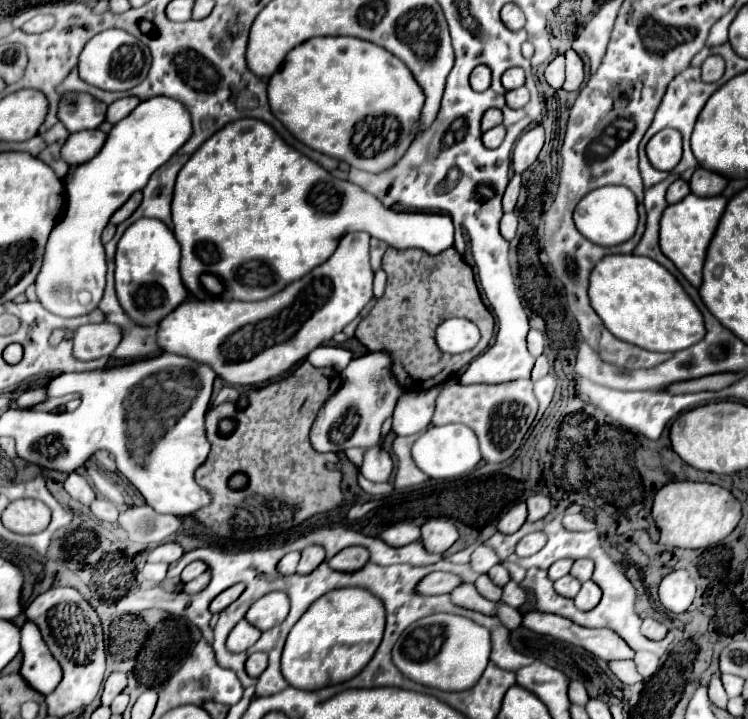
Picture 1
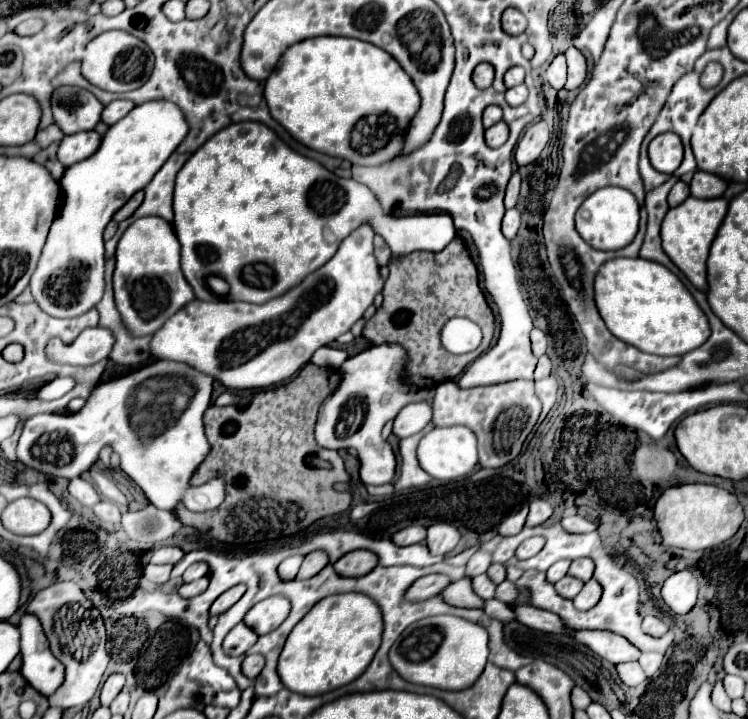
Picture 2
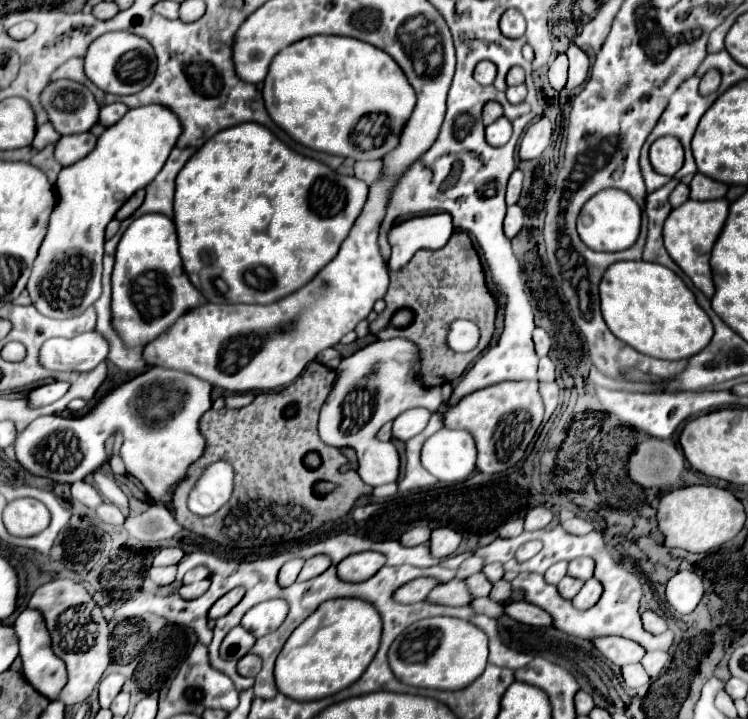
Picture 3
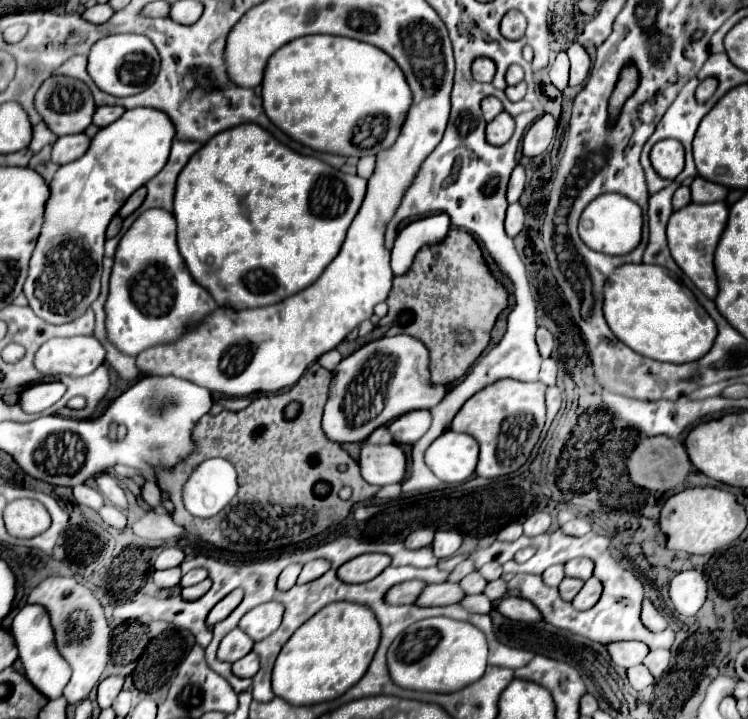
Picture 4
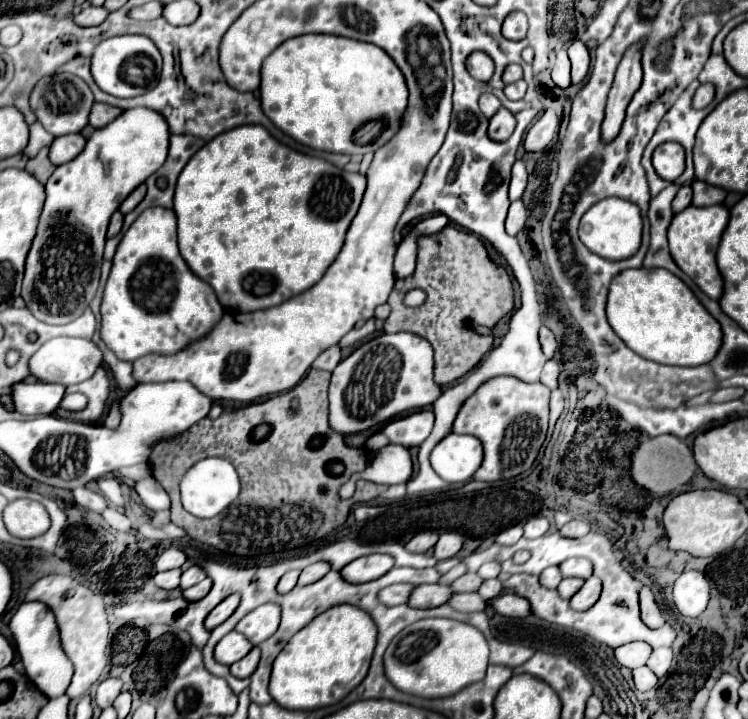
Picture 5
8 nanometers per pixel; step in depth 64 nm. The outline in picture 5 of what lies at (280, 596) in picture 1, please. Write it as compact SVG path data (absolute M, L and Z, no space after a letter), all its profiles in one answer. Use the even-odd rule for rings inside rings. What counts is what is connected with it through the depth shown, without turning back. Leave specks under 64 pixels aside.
M264 604L252 610L236 624L236 632L244 634L254 646L268 640L280 624L280 606L278 604Z

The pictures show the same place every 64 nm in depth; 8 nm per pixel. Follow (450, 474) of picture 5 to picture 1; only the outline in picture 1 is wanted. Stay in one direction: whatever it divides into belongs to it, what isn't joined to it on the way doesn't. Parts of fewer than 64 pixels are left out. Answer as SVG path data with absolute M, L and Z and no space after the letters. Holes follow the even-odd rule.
M431 420L430 428L412 446L412 458L426 476L436 480L456 480L460 476L468 476L478 466L480 450L476 434L468 426L460 422L452 422L448 426L434 426Z

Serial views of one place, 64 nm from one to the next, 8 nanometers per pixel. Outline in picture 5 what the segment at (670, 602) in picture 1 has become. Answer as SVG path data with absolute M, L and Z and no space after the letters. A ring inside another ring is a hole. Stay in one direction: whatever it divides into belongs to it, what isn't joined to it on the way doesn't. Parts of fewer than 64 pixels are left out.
M686 570L674 582L674 604L680 614L696 618L700 616L710 600L710 582L704 572Z

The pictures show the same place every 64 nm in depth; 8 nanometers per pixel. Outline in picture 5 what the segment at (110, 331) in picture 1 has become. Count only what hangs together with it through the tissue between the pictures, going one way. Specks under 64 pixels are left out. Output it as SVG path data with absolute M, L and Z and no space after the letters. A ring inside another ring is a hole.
M52 338L28 362L30 374L36 380L46 384L62 384L66 388L88 380L100 364L102 364L102 352L94 342L84 338Z

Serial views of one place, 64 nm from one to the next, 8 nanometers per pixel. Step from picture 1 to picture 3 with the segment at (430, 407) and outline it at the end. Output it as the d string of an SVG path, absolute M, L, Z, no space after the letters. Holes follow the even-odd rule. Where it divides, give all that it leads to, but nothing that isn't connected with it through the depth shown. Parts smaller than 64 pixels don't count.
M410 408L408 412L402 412L394 420L392 436L406 442L406 440L414 438L416 434L420 434L426 428L428 420L430 420L430 410L426 410L426 408Z

